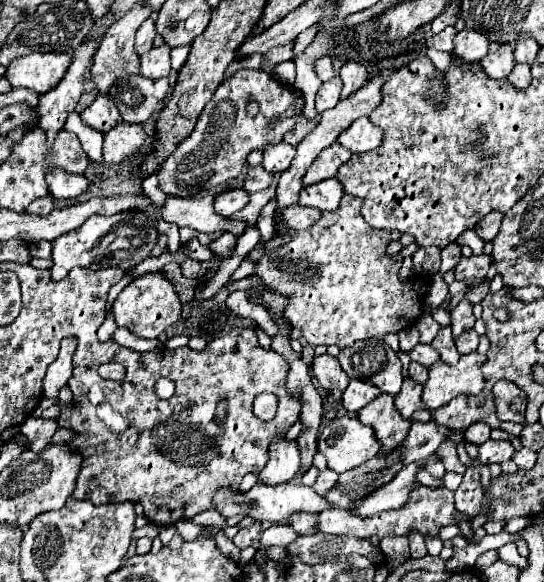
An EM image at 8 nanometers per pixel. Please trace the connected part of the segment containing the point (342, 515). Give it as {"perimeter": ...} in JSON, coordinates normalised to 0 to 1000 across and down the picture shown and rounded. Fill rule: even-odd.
{"perimeter":[[[768,828],[768,835],[761,835],[761,842],[754,845],[754,856],[746,859],[746,866],[732,876],[710,876],[702,883],[688,883],[680,890],[651,890],[643,880],[632,876],[603,876],[588,883],[588,897],[585,897],[585,911],[599,914],[599,918],[618,918],[618,921],[654,921],[654,924],[669,924],[669,928],[684,928],[684,924],[710,924],[710,921],[754,921],[757,914],[776,918],[779,924],[805,924],[809,907],[827,904],[827,900],[842,900],[842,897],[864,897],[871,890],[864,890],[860,883],[849,883],[835,873],[835,845],[827,845],[824,838],[790,838]]]}

